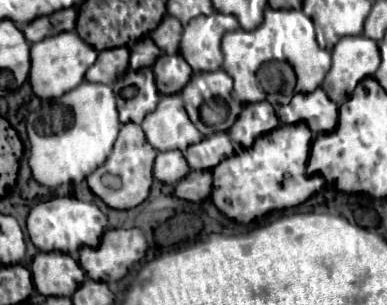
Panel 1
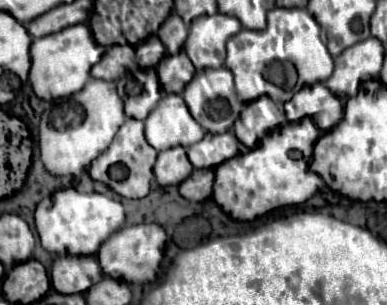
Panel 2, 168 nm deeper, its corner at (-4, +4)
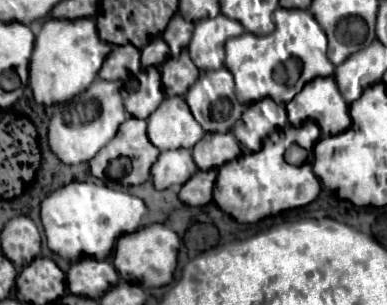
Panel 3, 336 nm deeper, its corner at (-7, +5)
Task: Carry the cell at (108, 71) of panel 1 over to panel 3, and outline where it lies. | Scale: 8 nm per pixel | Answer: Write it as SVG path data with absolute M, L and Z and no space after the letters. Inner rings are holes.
M127 44L127 46L113 46L111 54L105 58L103 68L99 72L99 76L103 80L123 80L129 76L129 62L131 62L131 54L137 48Z

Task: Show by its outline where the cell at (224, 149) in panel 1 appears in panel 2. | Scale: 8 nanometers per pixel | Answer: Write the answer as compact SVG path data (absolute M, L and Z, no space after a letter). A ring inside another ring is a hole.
M232 131L212 135L206 133L206 137L192 147L188 147L188 159L192 159L192 165L196 169L214 169L222 161L232 159L238 153L238 139Z

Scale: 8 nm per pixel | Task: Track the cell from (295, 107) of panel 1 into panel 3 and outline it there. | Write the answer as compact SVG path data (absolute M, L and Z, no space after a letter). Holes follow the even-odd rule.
M315 78L286 105L288 121L301 126L305 120L317 122L323 136L335 136L351 126L349 106L335 86L335 78Z

